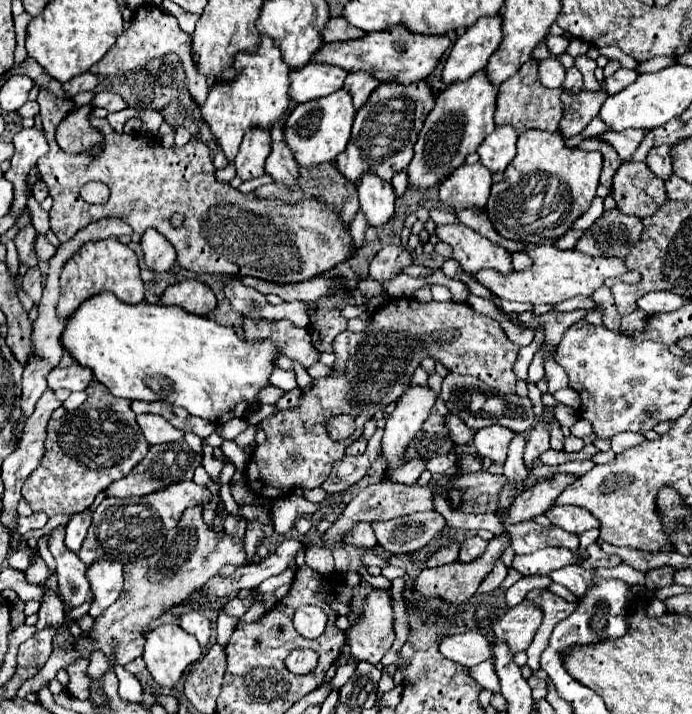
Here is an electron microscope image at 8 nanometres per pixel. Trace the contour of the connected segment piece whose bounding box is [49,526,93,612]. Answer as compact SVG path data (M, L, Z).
M57 526L49 532L49 550L57 562L57 582L59 582L59 596L65 606L65 612L71 608L87 602L93 598L89 580L85 578L87 568L81 564L77 554L69 552L63 544L65 538L65 526Z

